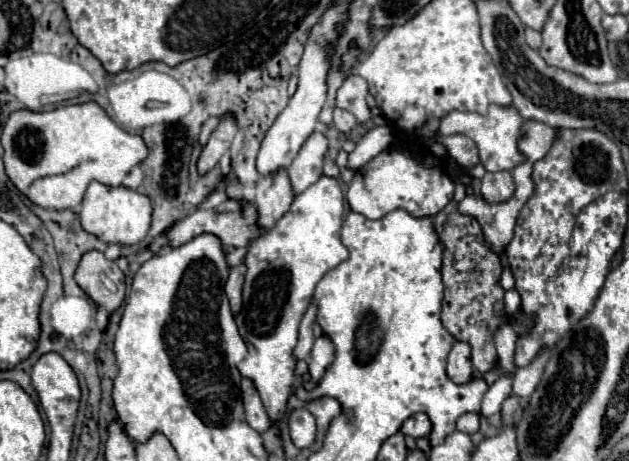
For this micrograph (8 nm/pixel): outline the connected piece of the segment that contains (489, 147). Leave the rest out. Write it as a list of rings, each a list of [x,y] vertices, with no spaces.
[[[492,106],[486,114],[476,112],[450,112],[446,118],[442,118],[440,134],[452,136],[452,134],[466,134],[472,138],[478,146],[480,164],[486,168],[486,172],[500,172],[500,170],[514,170],[518,164],[526,160],[526,156],[518,150],[518,140],[522,138],[522,124],[524,118],[516,108],[500,108]]]

